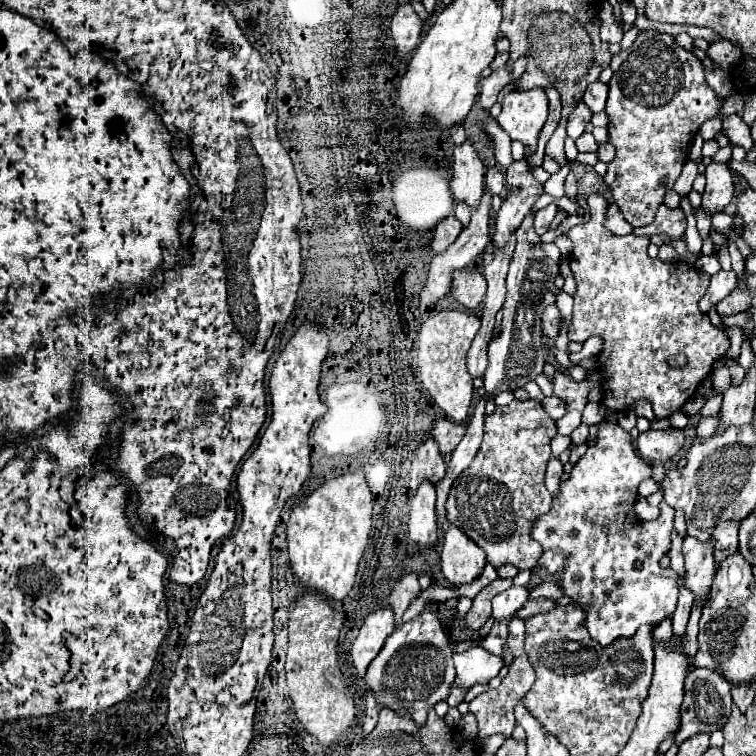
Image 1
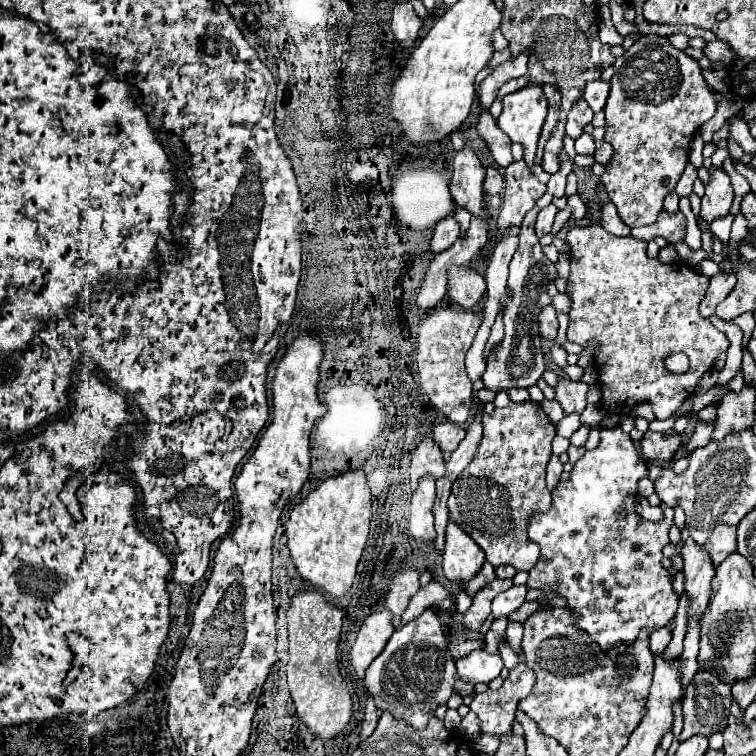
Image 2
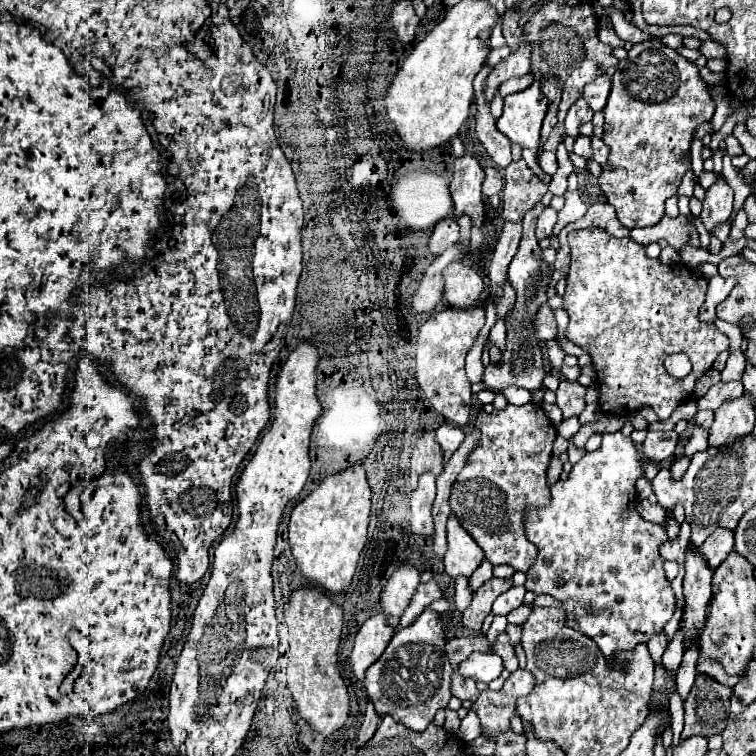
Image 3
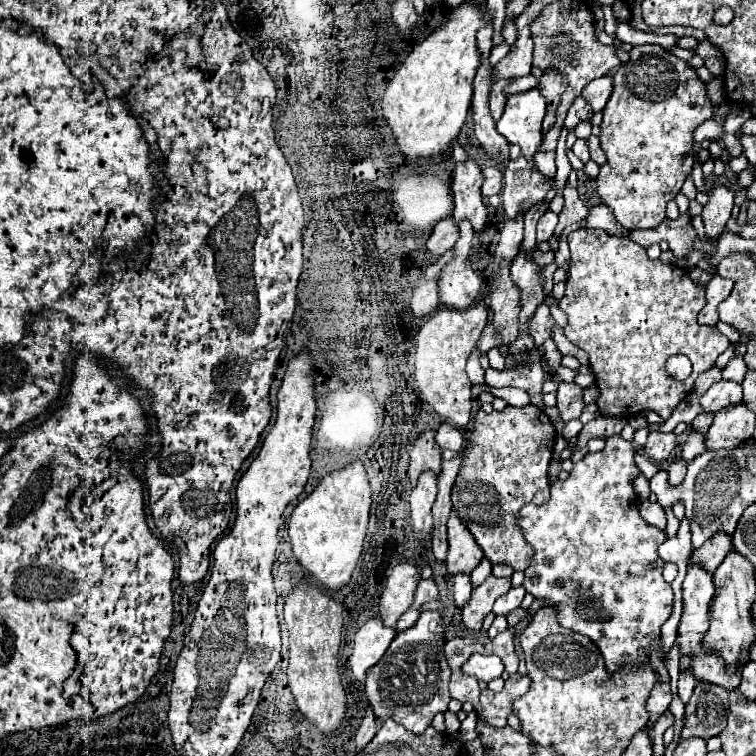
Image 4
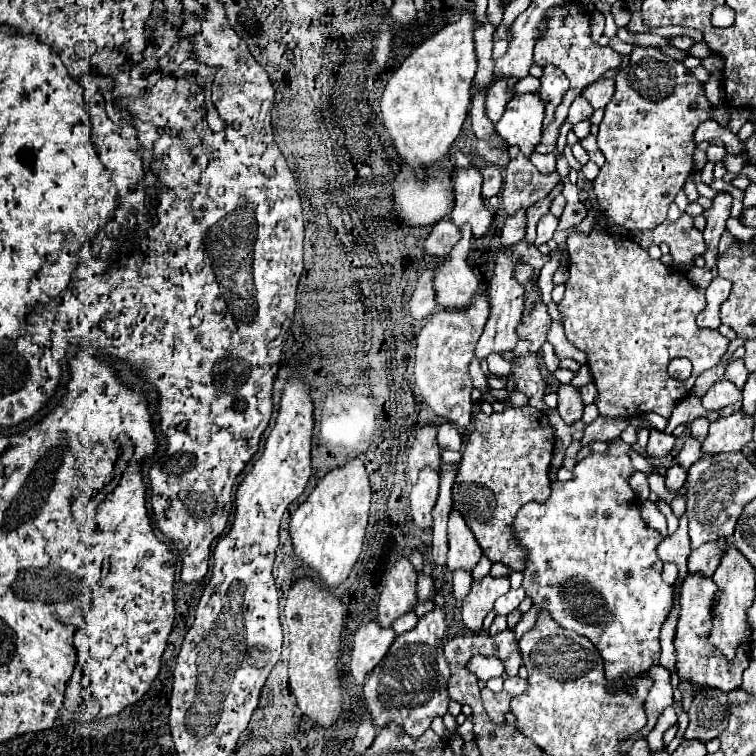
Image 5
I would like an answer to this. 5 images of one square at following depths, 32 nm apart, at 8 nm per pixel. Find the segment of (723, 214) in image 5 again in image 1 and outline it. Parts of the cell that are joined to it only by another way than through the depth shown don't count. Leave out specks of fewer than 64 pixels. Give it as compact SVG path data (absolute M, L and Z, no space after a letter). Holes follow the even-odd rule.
M712 162L706 168L706 190L702 194L702 206L708 216L714 216L716 212L724 212L724 208L730 204L734 194L732 186L732 174L728 166Z

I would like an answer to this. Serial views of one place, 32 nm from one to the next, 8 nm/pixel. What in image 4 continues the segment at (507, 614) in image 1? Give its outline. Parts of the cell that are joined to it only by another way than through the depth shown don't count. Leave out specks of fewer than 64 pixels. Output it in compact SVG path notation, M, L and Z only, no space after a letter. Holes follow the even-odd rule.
M520 586L520 588L510 588L504 596L500 596L496 602L494 602L494 614L508 614L512 612L514 608L520 606L520 602L524 600L524 594L526 590Z

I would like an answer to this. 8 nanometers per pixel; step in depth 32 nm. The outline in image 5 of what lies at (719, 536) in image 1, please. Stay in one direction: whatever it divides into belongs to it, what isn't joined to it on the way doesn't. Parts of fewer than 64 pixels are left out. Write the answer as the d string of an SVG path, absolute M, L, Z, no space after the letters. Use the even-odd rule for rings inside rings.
M720 538L716 542L702 544L698 550L692 550L688 556L688 572L710 578L720 564L724 548L726 548L726 538Z

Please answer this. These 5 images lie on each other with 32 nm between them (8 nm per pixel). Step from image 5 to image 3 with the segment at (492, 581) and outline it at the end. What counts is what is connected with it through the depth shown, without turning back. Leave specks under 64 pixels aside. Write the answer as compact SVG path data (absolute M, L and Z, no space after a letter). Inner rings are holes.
M490 578L488 582L484 582L472 598L472 604L464 610L462 614L462 622L466 628L470 630L480 630L484 618L490 614L492 610L492 602L506 590L512 588L512 580L502 580L502 578Z

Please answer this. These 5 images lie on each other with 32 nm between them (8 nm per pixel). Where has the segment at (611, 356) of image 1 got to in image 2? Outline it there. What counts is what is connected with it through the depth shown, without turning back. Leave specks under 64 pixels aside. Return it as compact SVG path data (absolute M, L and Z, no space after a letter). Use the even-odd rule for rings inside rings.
M590 224L586 228L572 228L568 232L570 244L570 326L568 340L586 346L590 340L598 342L594 352L594 364L598 368L598 384L602 390L600 404L606 412L624 414L636 404L648 402L654 408L658 420L670 418L678 406L694 394L698 380L712 368L718 354L726 352L730 342L718 332L710 320L704 320L698 306L708 288L708 276L694 272L686 264L662 264L658 258L646 256L646 242L636 238L616 238L606 232L600 224ZM674 352L684 352L690 358L690 370L682 376L670 374L664 368L666 356Z

